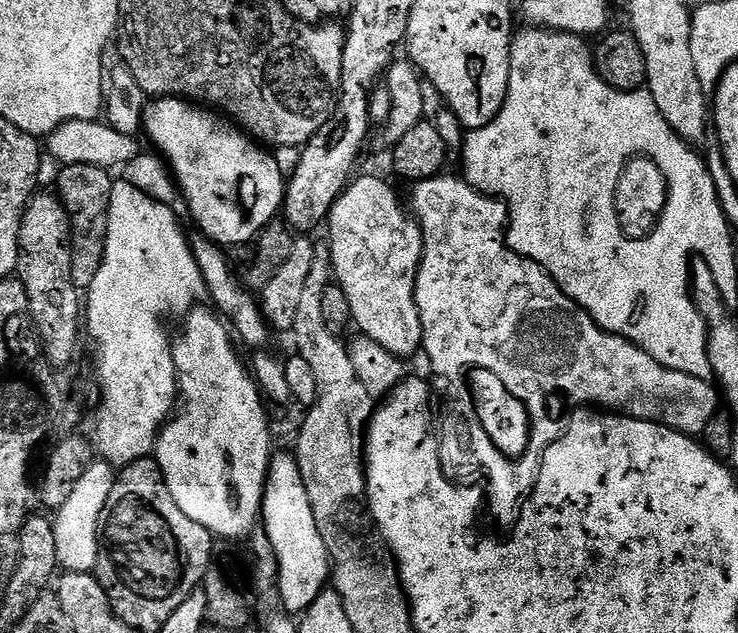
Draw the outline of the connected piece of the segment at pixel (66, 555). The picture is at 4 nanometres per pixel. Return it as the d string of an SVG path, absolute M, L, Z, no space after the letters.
M97 462L82 474L82 478L72 487L72 493L63 497L64 505L60 513L54 516L57 536L57 558L59 567L65 573L92 572L96 559L102 547L100 538L100 515L110 498L110 490L118 479L113 465L107 462Z

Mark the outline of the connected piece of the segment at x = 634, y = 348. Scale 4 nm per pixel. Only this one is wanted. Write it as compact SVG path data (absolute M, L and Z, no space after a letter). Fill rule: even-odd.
M441 174L429 180L419 181L412 192L412 204L410 212L418 221L422 234L424 235L424 253L420 259L420 269L416 275L416 305L420 311L420 321L424 331L424 343L422 345L423 355L428 355L434 363L440 364L444 360L443 367L451 370L456 364L484 364L484 368L492 368L492 372L498 374L503 380L503 385L510 392L515 400L522 400L540 404L551 396L561 392L572 406L599 406L604 410L611 410L616 414L632 416L635 420L654 421L656 424L666 425L667 428L676 432L686 433L691 436L701 435L706 426L717 415L720 407L720 394L717 387L709 381L706 382L687 371L681 369L670 369L662 366L656 359L650 358L637 344L631 344L626 338L614 335L613 332L604 332L590 318L585 308L580 308L572 299L564 293L562 288L552 281L548 271L538 266L533 260L525 260L524 257L512 251L506 243L506 225L508 222L508 205L503 200L479 192L476 188L470 187L468 181L463 178Z

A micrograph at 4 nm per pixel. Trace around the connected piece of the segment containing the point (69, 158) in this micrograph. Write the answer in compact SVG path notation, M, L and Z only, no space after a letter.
M71 120L56 128L46 140L46 148L60 162L61 165L98 165L100 168L116 170L116 167L125 166L122 178L130 182L130 186L138 186L154 202L171 205L174 180L166 167L165 161L155 151L149 150L141 156L139 139L136 136L126 136L114 130L106 122L98 120Z

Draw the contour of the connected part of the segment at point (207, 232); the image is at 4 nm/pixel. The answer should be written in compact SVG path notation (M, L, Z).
M161 96L153 99L145 108L142 128L145 133L148 131L149 138L156 143L155 151L166 161L179 191L181 188L188 199L188 208L200 227L197 229L208 239L221 246L249 244L281 215L286 172L280 169L279 162L271 156L273 153L267 147L261 146L235 123L181 97Z

